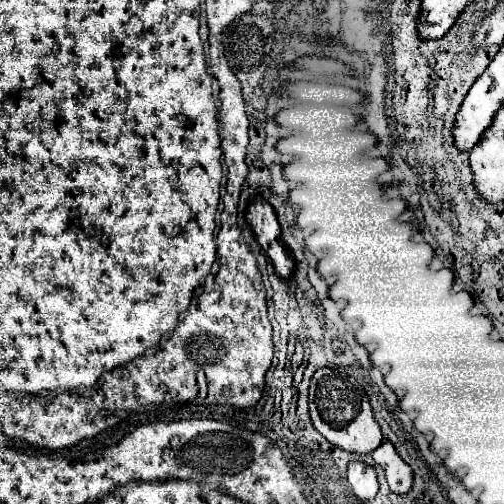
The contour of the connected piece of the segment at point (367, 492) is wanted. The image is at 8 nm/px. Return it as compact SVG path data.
M349 461L347 465L347 481L353 489L353 493L359 499L373 499L379 491L379 483L377 483L377 473L373 467L359 463L359 461Z

